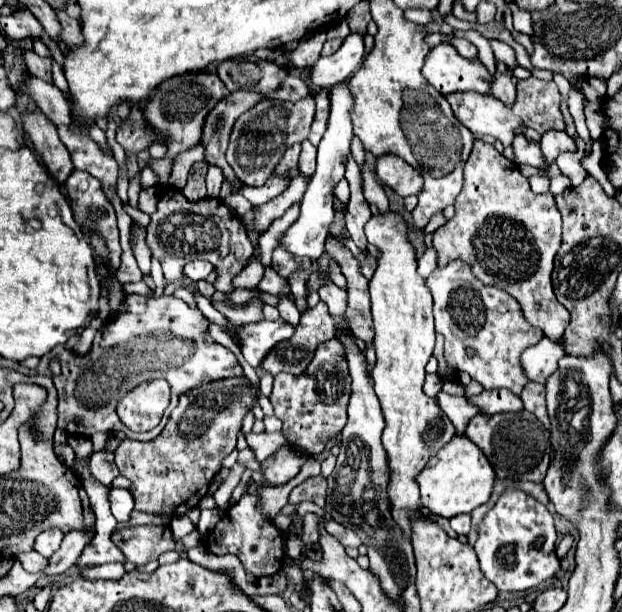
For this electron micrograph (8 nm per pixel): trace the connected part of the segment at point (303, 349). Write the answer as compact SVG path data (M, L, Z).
M319 302L314 308L307 310L301 316L301 322L297 326L297 334L293 338L289 338L289 340L279 342L277 346L273 346L267 352L267 356L263 358L263 362L261 362L259 368L265 370L265 372L269 372L271 376L277 376L279 372L287 372L287 374L295 374L297 376L297 374L301 374L309 366L309 362L313 360L313 354L315 354L317 346L321 342L331 340L331 338L335 338L333 318L329 314L327 305L324 302Z

